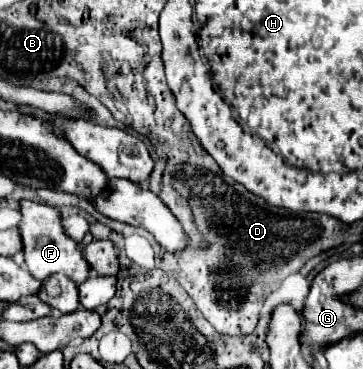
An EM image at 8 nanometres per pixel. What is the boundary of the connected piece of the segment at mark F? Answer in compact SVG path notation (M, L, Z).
M21 202L21 214L23 222L19 226L21 238L23 238L23 252L25 252L25 262L29 266L29 272L33 278L39 282L45 282L53 274L65 274L77 284L85 282L91 276L89 262L85 260L83 252L79 250L79 242L75 242L71 236L65 234L63 224L61 224L61 214L57 208L41 204L41 202Z

